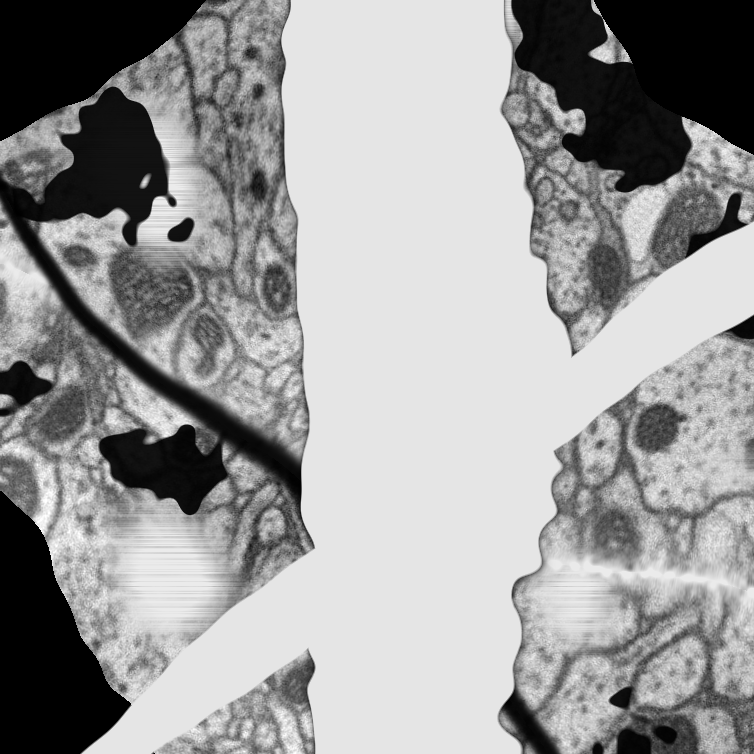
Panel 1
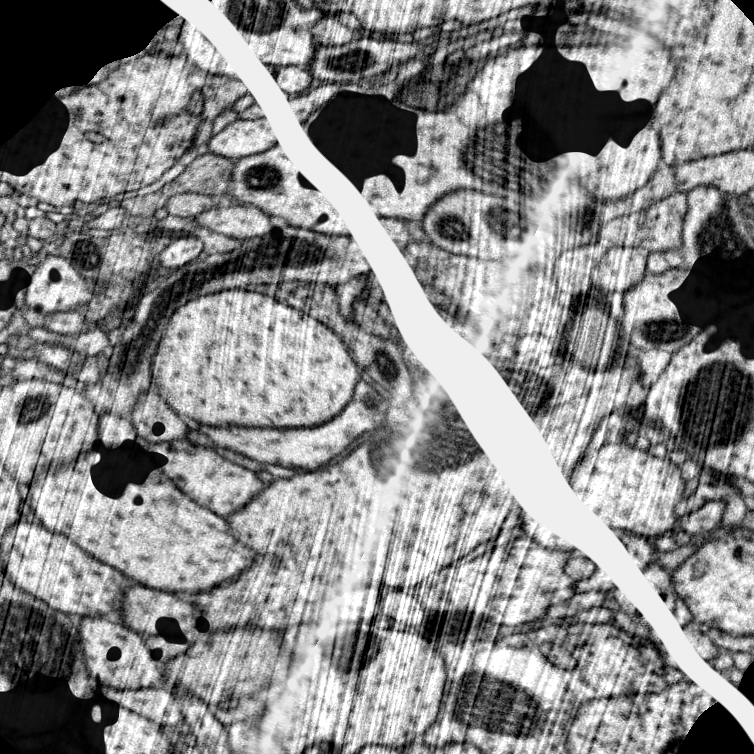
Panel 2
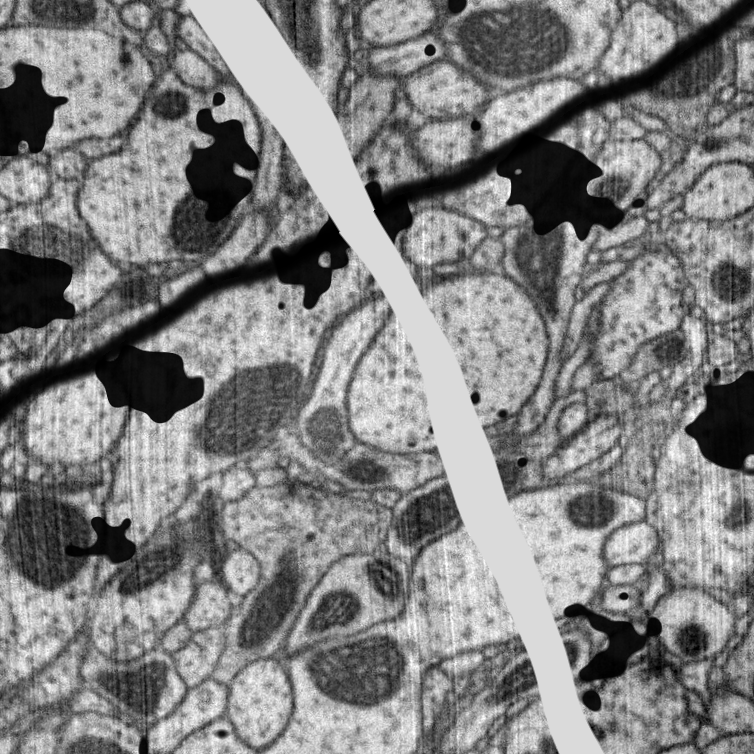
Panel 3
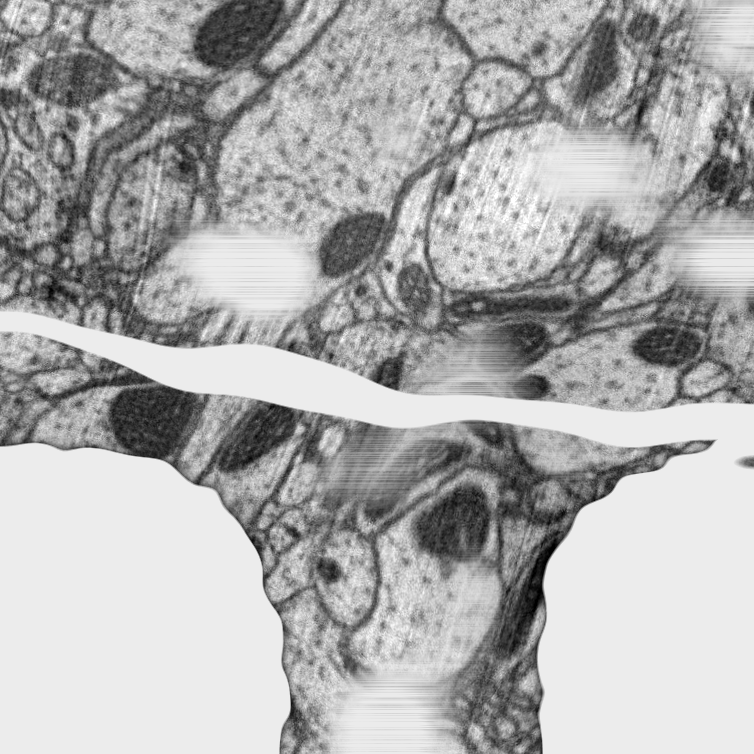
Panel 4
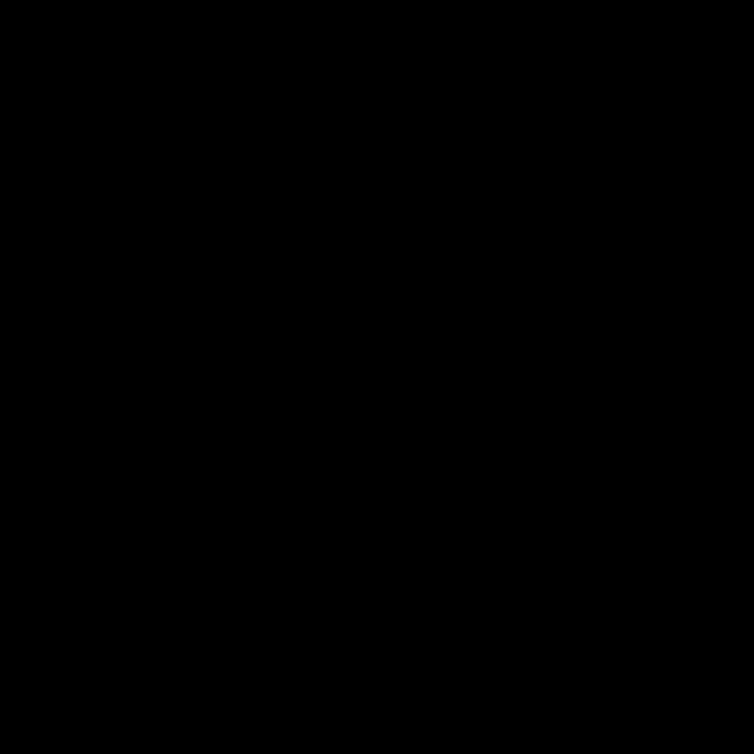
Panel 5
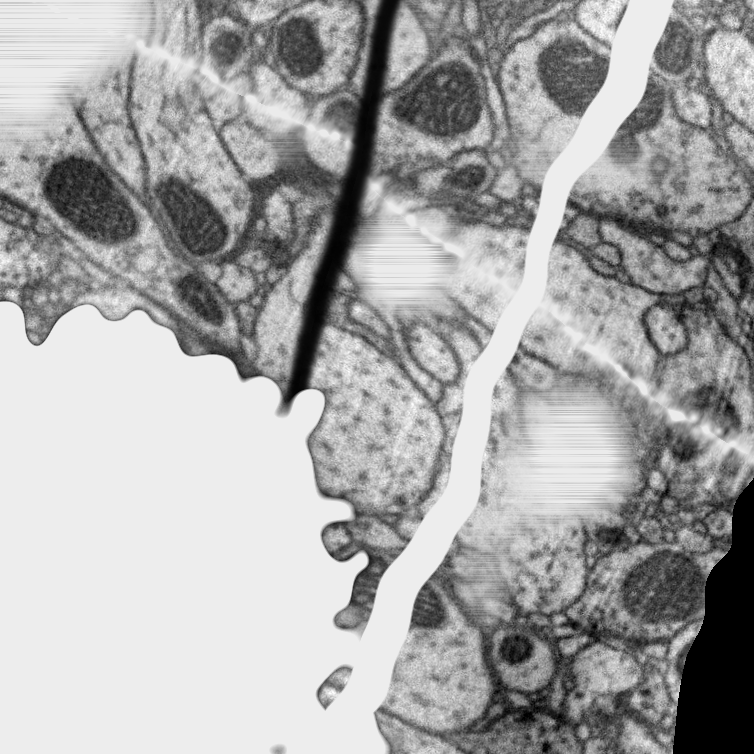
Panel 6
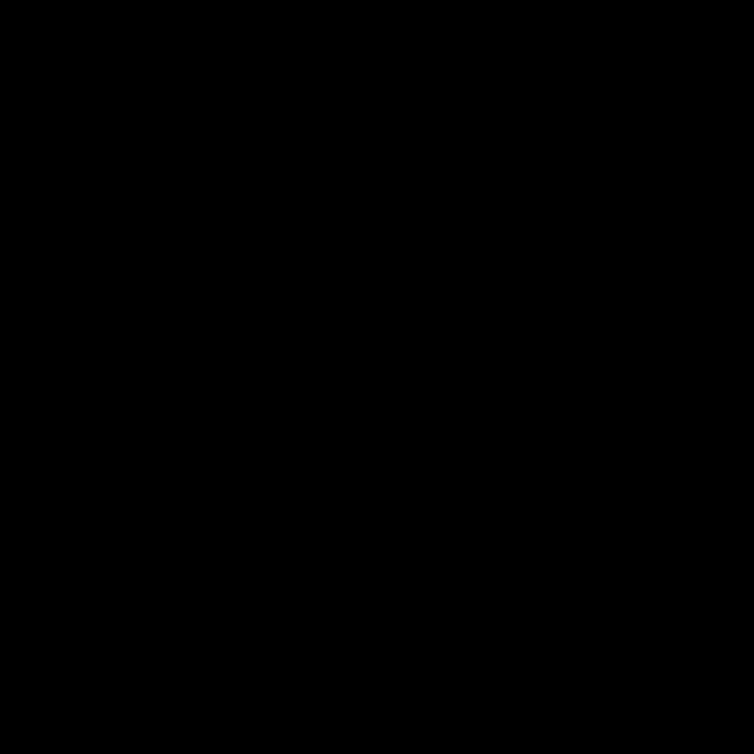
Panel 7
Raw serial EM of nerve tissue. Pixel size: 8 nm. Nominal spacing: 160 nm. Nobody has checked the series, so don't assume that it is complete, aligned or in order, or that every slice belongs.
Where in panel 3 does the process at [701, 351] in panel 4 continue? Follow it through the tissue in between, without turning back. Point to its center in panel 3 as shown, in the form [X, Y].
[356, 711]

